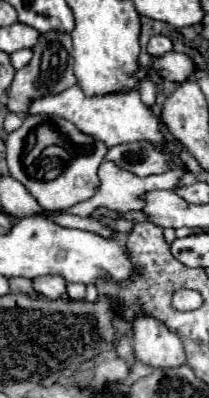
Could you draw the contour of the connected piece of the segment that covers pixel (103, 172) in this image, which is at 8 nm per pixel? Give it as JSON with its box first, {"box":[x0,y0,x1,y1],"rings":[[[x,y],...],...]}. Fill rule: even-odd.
{"box":[69,161,185,217],"rings":[[[103,161],[101,167],[99,167],[99,179],[101,179],[101,185],[97,189],[97,193],[89,199],[89,201],[83,201],[83,203],[77,203],[75,207],[69,209],[69,213],[75,213],[79,217],[89,217],[97,207],[109,207],[109,209],[115,209],[115,211],[121,211],[121,213],[127,213],[127,211],[141,211],[145,203],[143,195],[149,193],[149,191],[155,191],[155,189],[175,189],[175,185],[179,183],[179,179],[183,177],[185,173],[185,167],[181,169],[169,169],[161,175],[149,175],[149,177],[137,177],[133,175],[131,171],[125,171],[125,169],[119,169],[115,163],[111,161]]]}

